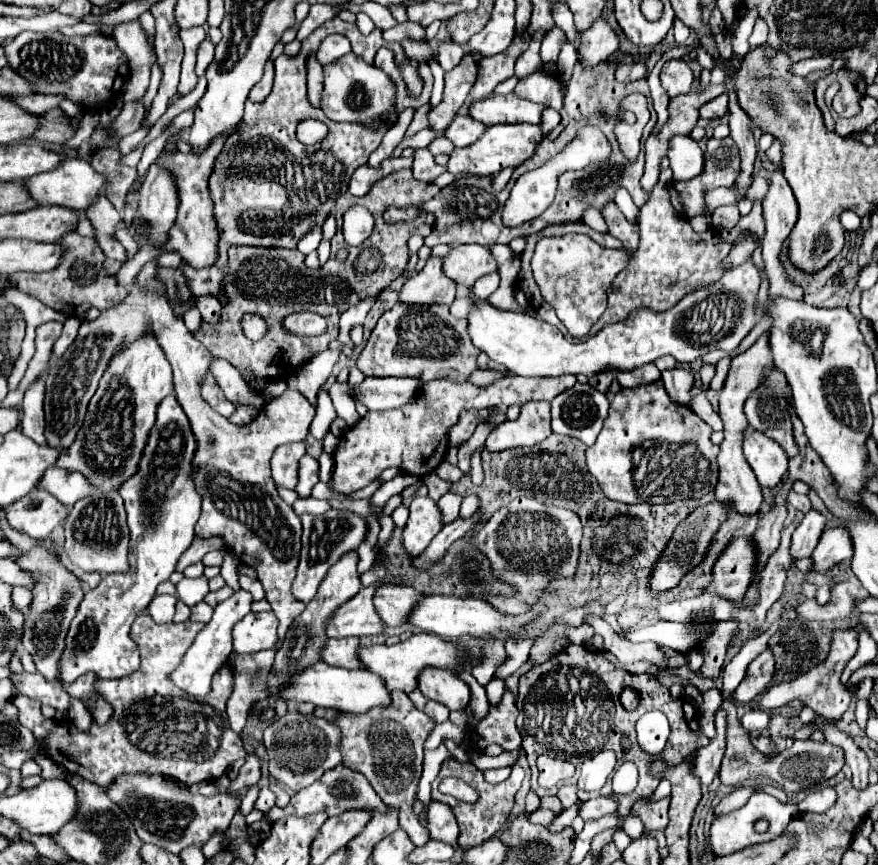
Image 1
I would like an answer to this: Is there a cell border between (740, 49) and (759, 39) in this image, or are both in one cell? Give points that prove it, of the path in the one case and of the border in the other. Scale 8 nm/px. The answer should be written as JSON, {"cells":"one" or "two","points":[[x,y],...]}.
{"cells":"two","points":[[752,48],[748,39],[750,38],[750,35],[752,35],[754,25],[756,24],[756,21],[759,18]]}

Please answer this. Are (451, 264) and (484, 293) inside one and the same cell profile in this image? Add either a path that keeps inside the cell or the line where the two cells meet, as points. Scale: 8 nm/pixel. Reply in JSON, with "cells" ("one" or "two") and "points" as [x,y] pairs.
{"cells":"two","points":[[470,292],[471,288],[474,286],[474,283],[480,277],[482,277],[482,275],[497,272]]}

